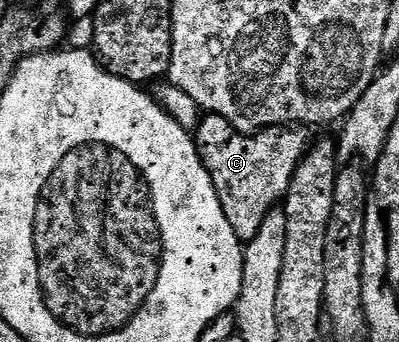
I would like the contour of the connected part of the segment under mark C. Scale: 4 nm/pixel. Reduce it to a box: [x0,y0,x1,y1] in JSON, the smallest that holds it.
[195,114,311,242]

